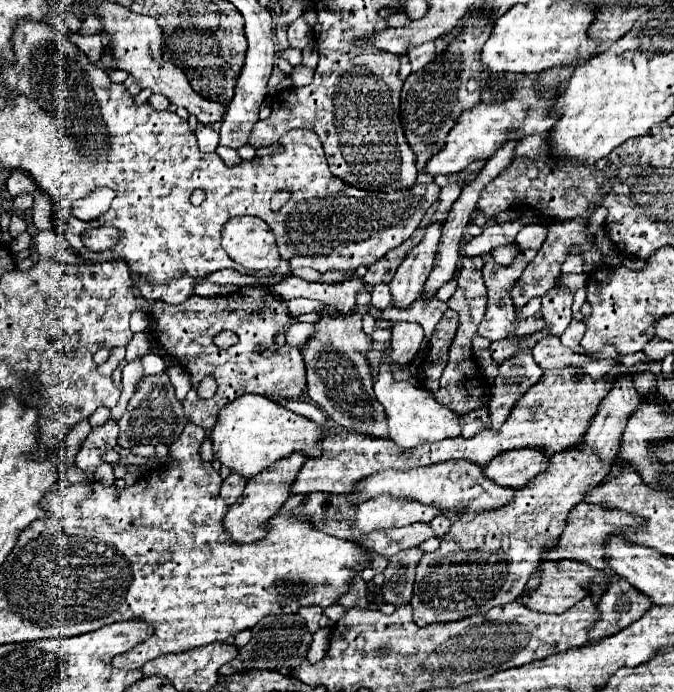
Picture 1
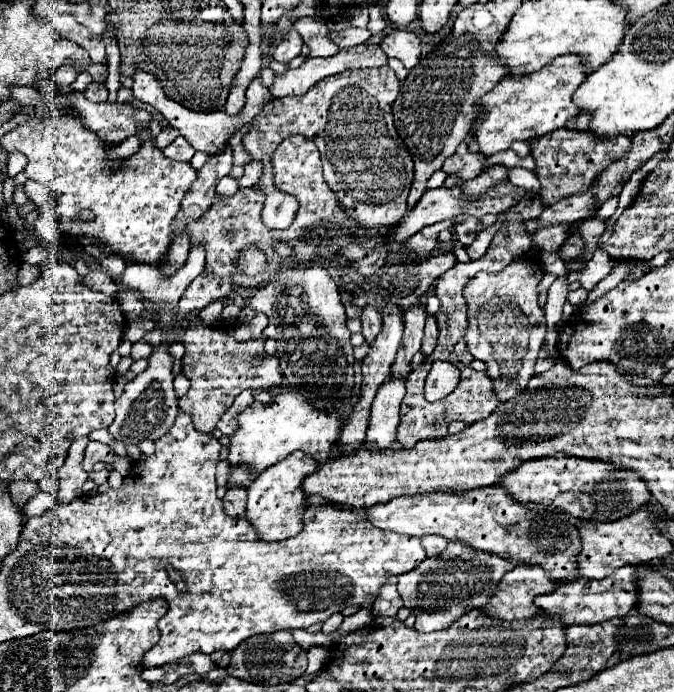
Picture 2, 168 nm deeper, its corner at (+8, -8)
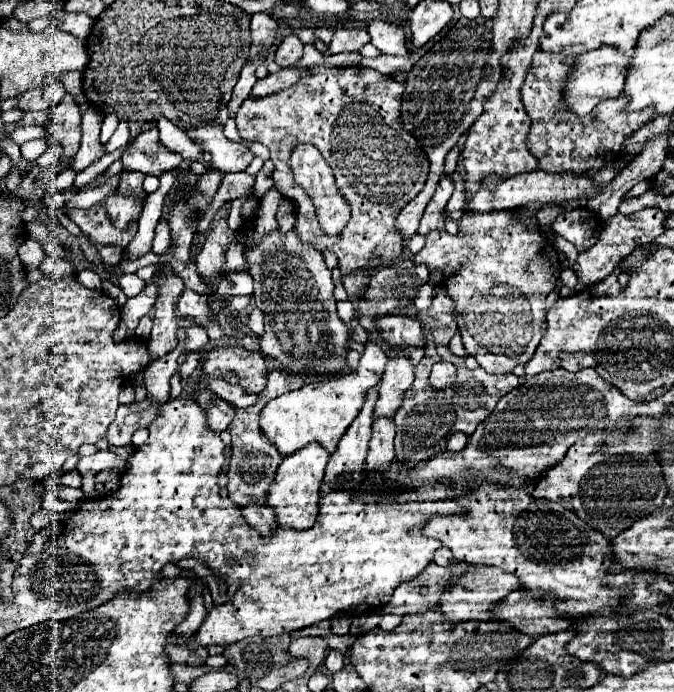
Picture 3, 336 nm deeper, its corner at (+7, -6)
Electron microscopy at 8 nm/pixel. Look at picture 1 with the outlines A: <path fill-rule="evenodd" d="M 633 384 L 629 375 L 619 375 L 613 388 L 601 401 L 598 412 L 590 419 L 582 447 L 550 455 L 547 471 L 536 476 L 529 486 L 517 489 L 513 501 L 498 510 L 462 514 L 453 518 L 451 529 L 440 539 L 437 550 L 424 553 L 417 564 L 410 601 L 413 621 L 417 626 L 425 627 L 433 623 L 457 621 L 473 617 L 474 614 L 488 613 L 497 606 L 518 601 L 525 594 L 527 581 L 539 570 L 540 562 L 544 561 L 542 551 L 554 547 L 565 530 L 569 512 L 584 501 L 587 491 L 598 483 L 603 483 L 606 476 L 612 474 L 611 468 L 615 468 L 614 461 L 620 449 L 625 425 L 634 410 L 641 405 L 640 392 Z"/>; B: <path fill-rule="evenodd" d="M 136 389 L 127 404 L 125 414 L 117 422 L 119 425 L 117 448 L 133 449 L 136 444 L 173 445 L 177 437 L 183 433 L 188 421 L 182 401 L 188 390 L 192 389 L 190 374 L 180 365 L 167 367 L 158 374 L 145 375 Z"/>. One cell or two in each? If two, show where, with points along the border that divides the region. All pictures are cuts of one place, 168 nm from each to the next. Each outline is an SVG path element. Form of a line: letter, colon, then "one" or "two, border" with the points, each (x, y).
A: one
B: two, border (166, 370), (175, 395), (181, 401)

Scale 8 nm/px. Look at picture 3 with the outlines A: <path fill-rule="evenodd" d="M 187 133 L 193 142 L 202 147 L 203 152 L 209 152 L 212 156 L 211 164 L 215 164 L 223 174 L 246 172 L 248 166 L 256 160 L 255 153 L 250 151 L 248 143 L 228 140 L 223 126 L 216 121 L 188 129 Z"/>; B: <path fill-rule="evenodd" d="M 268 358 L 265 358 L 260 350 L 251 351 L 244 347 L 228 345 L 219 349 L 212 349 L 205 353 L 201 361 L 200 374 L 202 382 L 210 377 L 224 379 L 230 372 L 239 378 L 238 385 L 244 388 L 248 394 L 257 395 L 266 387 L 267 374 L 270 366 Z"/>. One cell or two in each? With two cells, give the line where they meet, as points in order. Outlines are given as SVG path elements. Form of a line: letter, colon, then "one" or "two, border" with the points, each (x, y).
A: one
B: one

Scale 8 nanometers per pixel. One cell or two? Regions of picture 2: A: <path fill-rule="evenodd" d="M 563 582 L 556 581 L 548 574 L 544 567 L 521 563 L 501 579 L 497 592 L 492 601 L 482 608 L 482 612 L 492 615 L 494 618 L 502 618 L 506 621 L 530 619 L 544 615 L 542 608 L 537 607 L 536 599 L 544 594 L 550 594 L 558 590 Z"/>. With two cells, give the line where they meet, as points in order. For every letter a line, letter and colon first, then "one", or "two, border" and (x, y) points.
A: one

